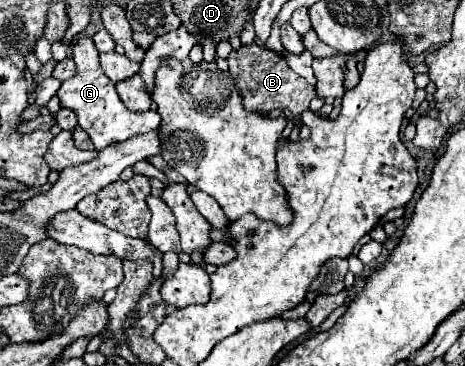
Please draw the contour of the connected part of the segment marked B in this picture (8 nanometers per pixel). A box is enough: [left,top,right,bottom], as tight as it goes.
[227,44,315,118]

